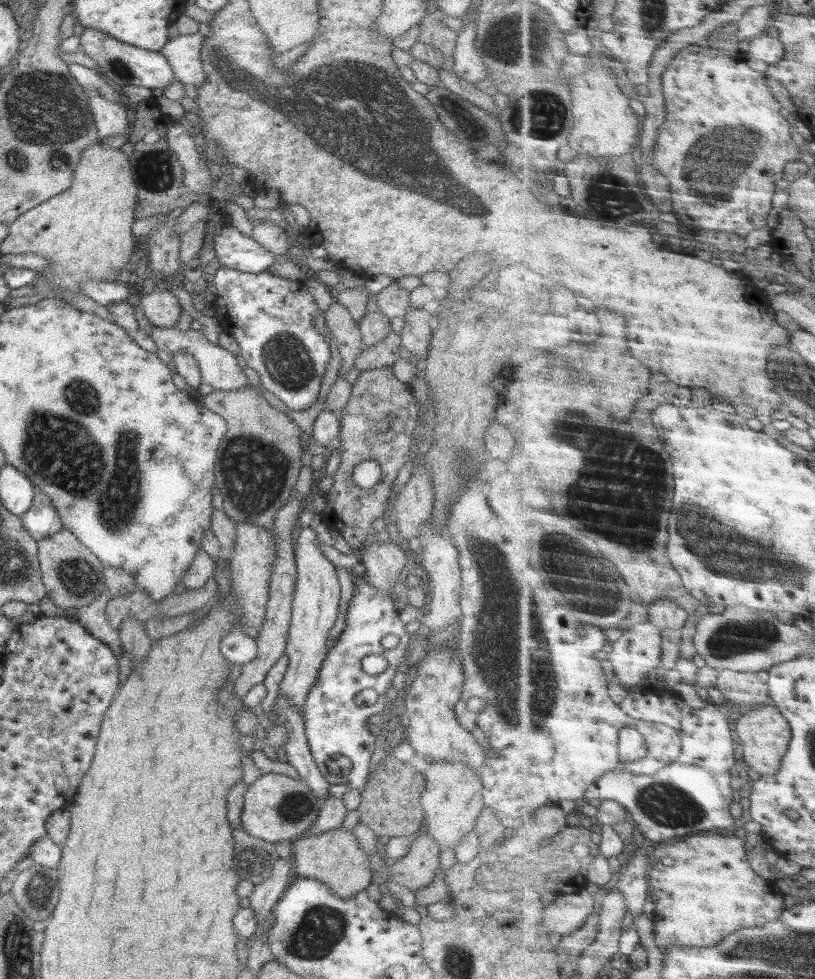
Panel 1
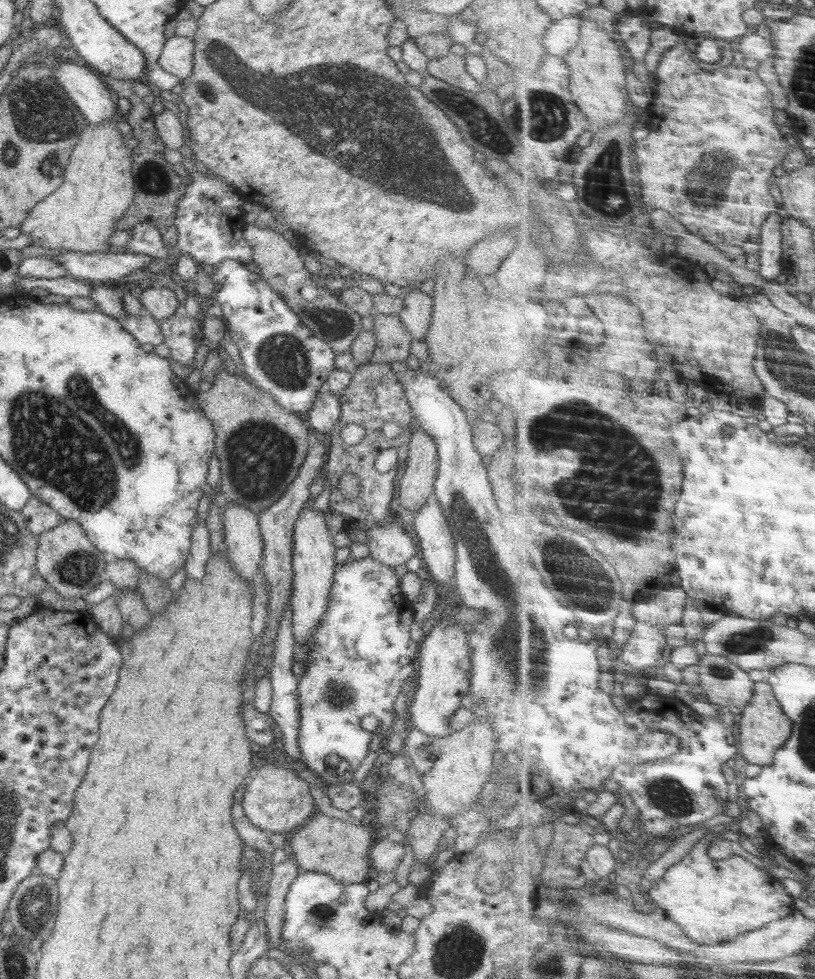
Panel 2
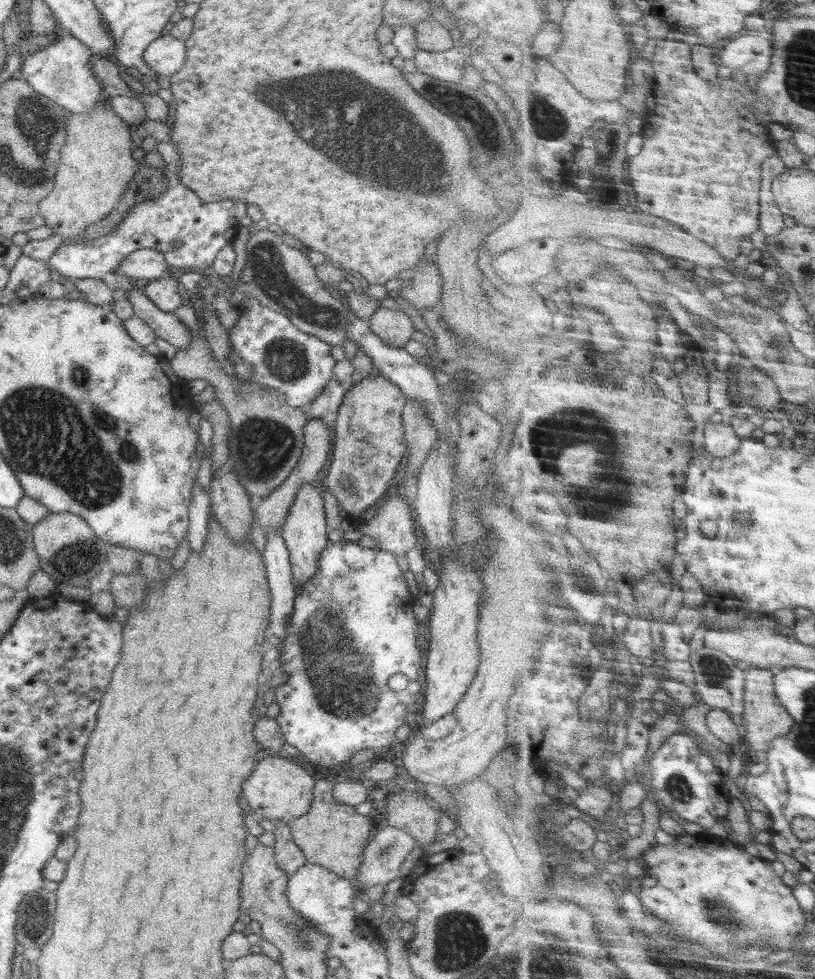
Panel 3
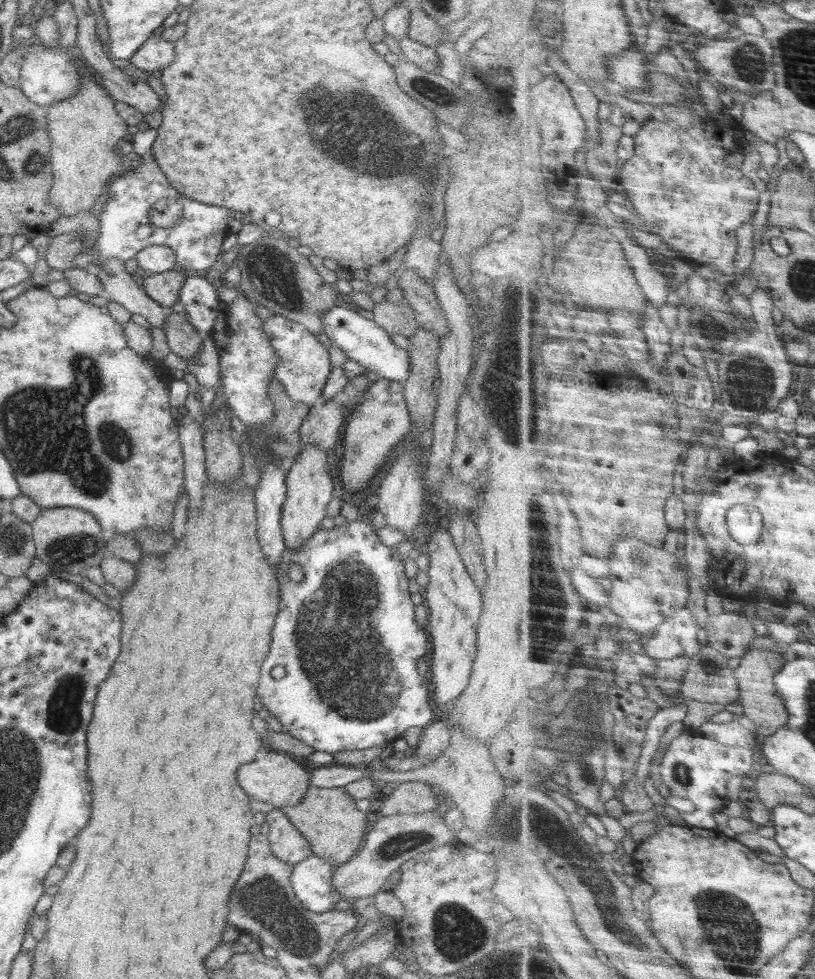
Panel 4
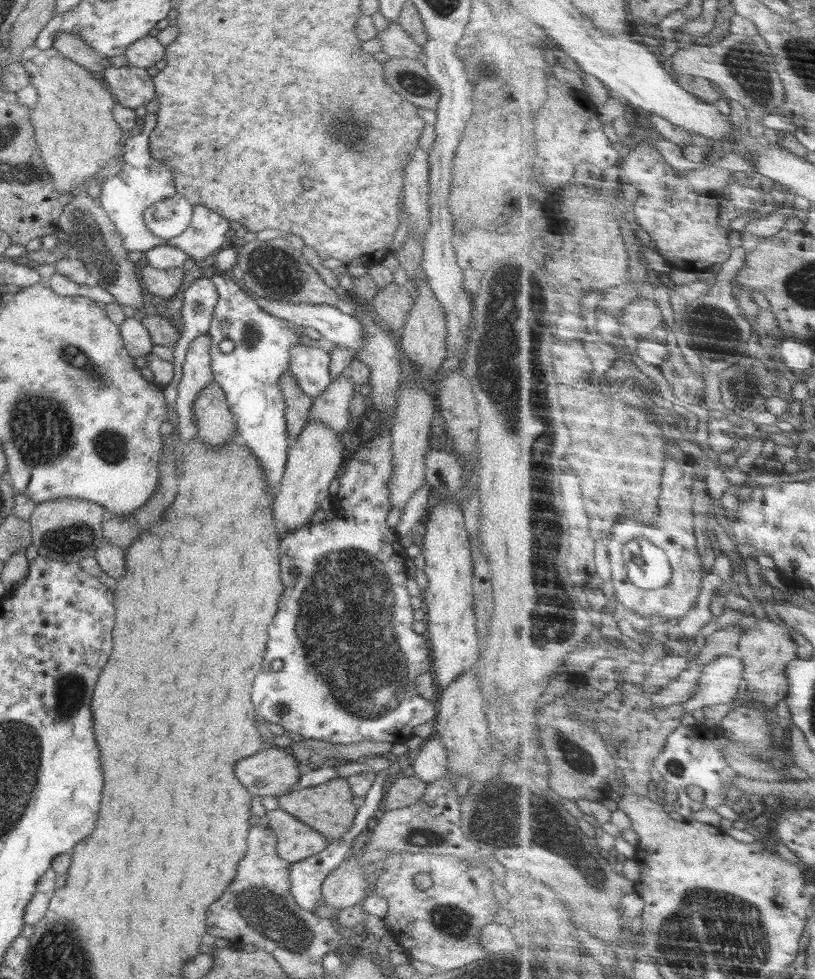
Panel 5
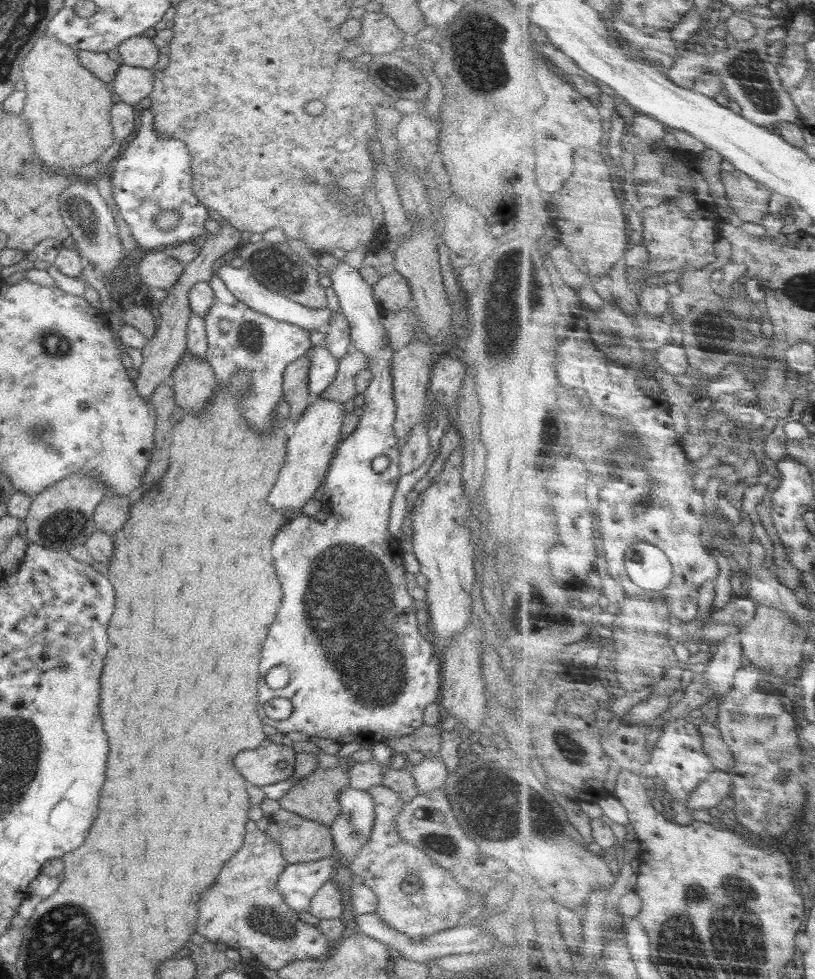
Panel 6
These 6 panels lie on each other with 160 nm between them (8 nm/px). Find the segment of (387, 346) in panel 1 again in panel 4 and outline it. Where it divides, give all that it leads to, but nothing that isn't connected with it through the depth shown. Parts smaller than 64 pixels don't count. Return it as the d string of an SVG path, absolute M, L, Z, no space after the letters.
M385 300L375 303L371 311L374 314L373 321L388 333L409 337L420 327L413 308L406 300L395 303Z

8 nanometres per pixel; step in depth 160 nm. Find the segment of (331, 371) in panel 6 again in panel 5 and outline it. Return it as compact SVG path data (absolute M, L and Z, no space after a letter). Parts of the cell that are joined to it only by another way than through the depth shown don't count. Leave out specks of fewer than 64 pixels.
M305 341L301 344L293 344L289 359L289 369L302 392L312 400L320 397L333 380L330 374L329 352L308 346Z

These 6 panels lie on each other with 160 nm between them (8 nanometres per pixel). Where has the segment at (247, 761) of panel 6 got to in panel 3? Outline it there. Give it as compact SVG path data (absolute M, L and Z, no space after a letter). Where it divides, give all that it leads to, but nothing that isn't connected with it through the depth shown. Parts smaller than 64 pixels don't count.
M285 754L273 755L256 763L250 778L242 784L242 796L248 800L253 814L271 822L288 821L306 814L313 799L314 778Z

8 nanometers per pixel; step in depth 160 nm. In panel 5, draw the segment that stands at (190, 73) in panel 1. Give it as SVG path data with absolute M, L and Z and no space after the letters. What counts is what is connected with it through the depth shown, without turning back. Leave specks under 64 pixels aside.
M146 35L127 46L124 54L133 67L152 71L155 69L155 64L165 58L166 45L155 36Z

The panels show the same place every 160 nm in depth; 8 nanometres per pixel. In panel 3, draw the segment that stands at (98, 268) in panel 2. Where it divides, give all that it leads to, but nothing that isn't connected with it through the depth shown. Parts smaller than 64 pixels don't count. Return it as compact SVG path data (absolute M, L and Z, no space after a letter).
M140 248L131 253L116 268L116 273L125 274L130 278L144 278L144 280L154 280L164 277L167 263L164 256L156 250Z

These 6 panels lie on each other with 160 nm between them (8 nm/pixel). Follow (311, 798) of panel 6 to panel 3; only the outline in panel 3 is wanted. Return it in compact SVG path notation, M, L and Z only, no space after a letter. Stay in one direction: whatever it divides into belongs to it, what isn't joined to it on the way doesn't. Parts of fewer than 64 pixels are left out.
M315 781L313 799L306 814L291 818L289 824L293 841L300 847L307 861L319 864L326 870L352 880L358 874L363 859L363 850L375 830L368 816L356 812L355 807L339 803L332 794L335 781Z

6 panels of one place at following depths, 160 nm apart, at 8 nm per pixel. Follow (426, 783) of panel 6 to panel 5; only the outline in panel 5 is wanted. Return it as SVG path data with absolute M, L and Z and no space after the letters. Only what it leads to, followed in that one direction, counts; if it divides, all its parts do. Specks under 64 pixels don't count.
M435 735L425 740L412 761L414 776L427 784L449 776L445 745Z

